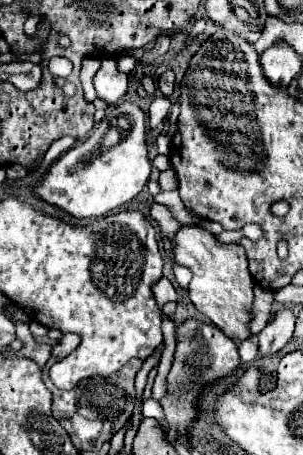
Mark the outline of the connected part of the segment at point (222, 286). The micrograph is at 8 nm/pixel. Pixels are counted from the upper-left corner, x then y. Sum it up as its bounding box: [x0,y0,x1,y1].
[173,225,253,341]

